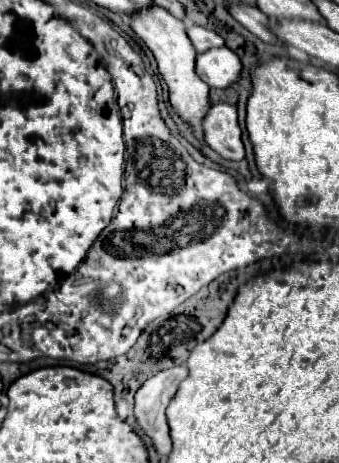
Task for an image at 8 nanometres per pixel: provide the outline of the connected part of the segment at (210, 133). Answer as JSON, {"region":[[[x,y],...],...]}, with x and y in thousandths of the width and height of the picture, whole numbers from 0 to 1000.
{"region":[[[687,225],[622,229],[605,263],[611,311],[664,346],[717,346],[723,320],[711,307],[711,276],[699,268],[699,238]]]}

